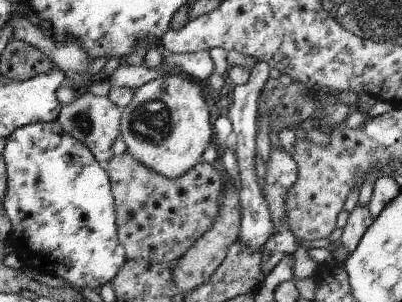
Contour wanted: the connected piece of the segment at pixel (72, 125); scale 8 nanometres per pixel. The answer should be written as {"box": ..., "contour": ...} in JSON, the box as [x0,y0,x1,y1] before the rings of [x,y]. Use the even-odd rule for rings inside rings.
{"box":[57,90,123,166],"contour":[[[85,90],[75,96],[69,104],[65,104],[63,111],[57,118],[61,128],[73,138],[78,139],[88,147],[99,159],[102,166],[106,166],[114,156],[111,146],[121,133],[120,125],[123,110],[113,103],[107,96],[95,96]]]}

